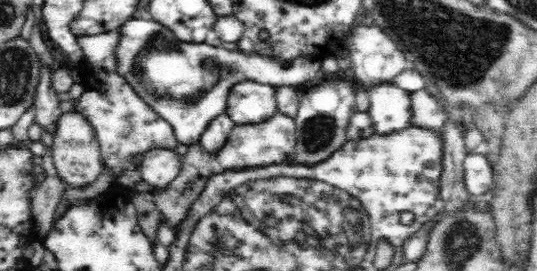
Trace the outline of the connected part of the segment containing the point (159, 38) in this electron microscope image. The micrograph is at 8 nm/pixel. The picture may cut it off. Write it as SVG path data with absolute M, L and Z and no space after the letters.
M132 17L121 28L122 39L116 52L120 75L132 84L148 105L174 126L179 143L187 146L199 142L212 119L225 113L227 95L233 83L253 79L271 86L298 87L315 79L321 70L321 61L312 56L280 63L253 52L228 51L206 43L182 43L168 28L154 20Z

